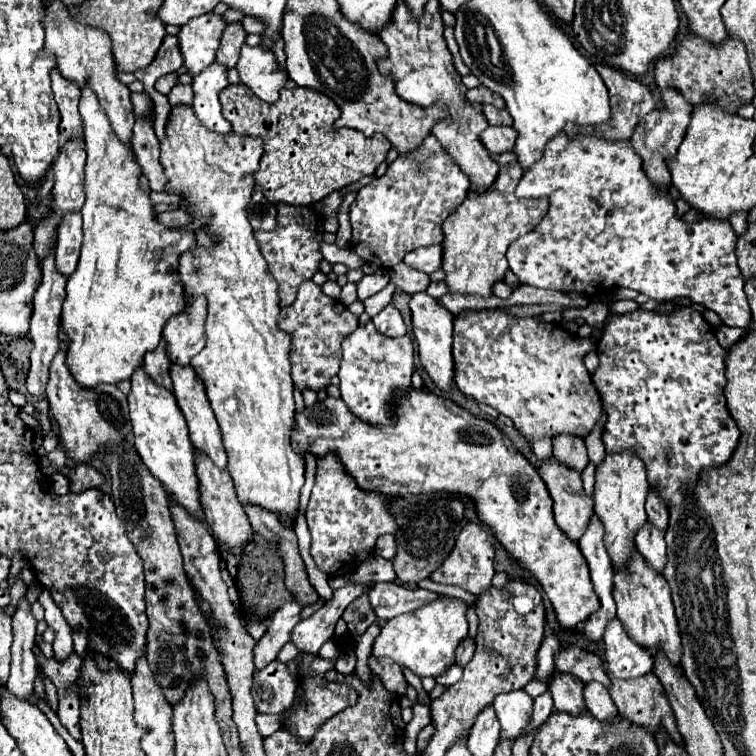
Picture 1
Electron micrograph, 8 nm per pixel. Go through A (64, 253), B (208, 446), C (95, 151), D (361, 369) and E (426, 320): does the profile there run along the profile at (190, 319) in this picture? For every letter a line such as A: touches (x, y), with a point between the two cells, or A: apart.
A: apart
B: touches (180, 364)
C: touches (170, 318)
D: apart
E: apart

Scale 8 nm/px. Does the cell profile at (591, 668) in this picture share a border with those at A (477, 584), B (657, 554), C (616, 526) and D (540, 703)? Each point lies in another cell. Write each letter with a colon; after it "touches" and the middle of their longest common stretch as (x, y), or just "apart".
A: apart
B: apart
C: apart
D: apart

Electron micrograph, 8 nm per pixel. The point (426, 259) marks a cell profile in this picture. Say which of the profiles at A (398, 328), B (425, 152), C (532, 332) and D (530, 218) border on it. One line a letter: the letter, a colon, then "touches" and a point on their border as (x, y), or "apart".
A: apart
B: touches (419, 247)
C: apart
D: touches (440, 255)

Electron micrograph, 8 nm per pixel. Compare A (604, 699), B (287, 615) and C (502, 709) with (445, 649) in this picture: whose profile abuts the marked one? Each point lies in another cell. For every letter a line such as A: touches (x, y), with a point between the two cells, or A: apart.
A: apart
B: apart
C: apart

